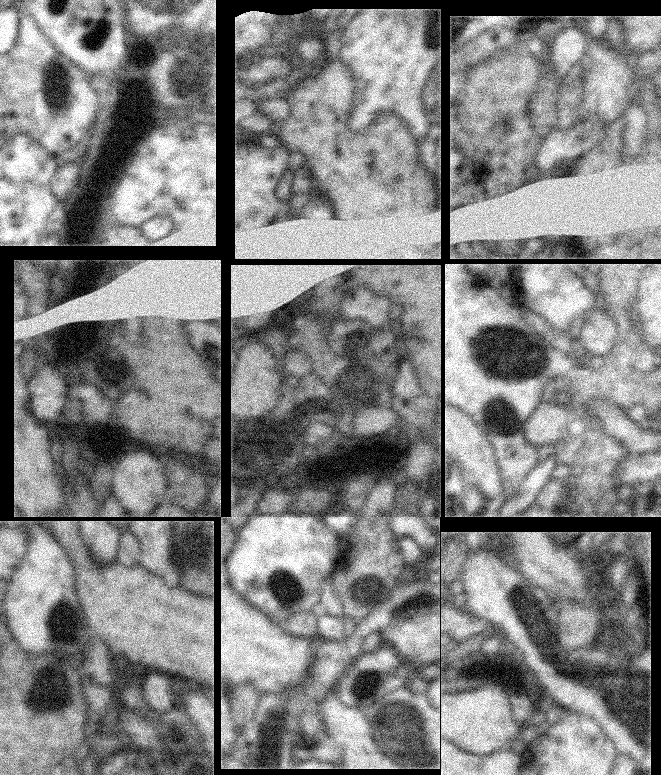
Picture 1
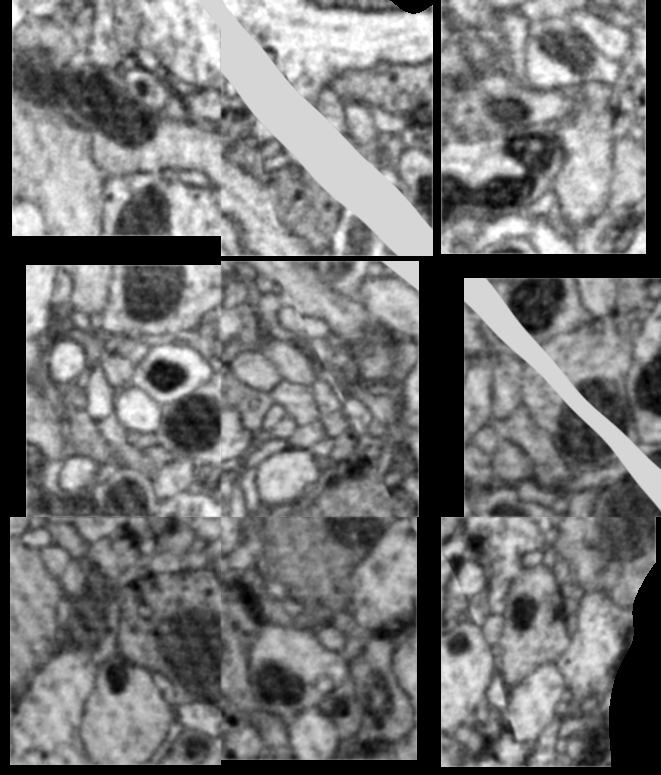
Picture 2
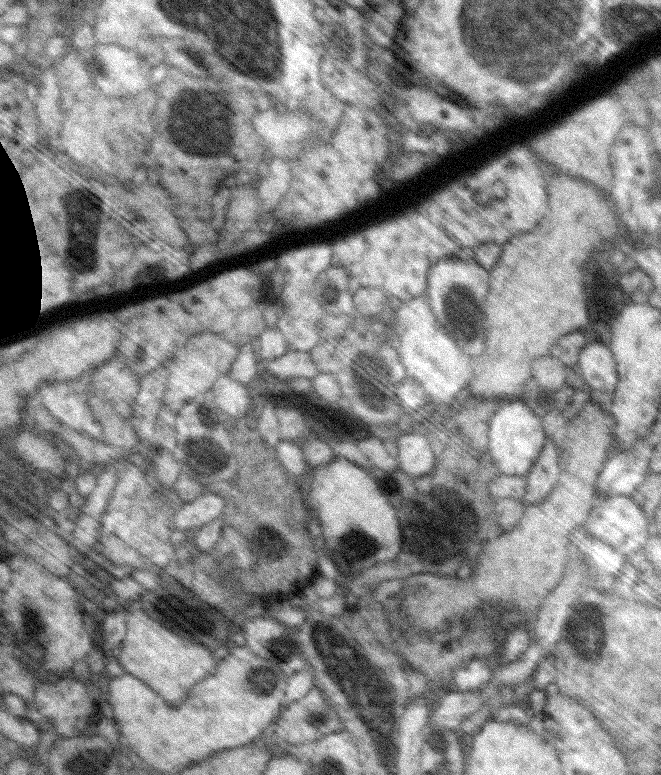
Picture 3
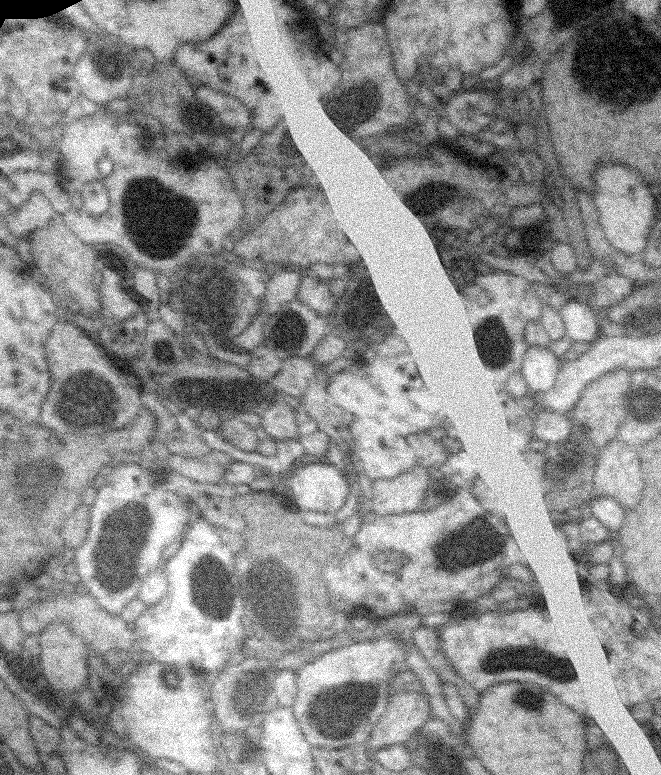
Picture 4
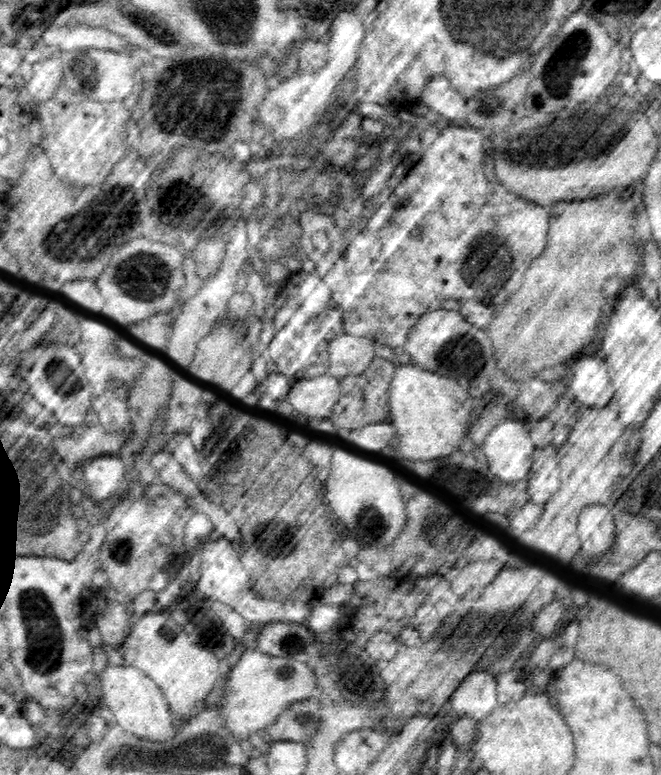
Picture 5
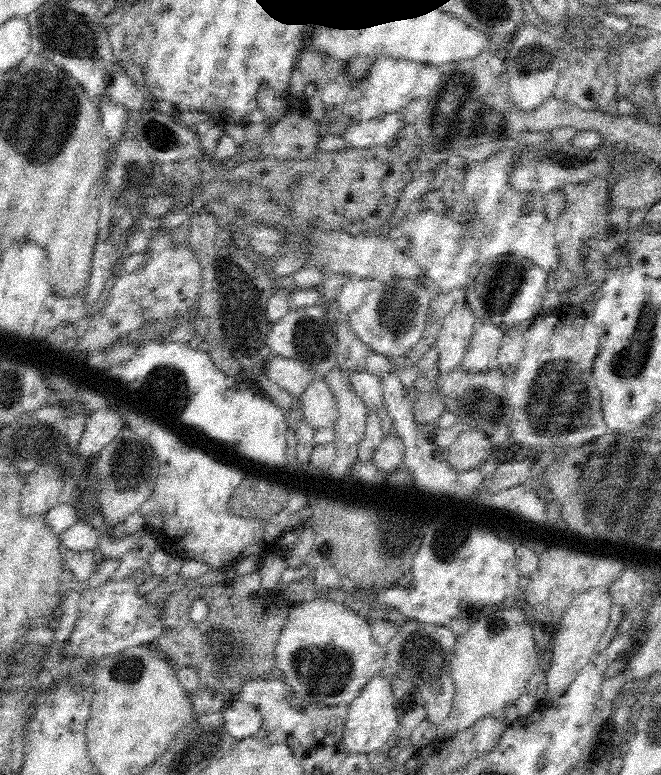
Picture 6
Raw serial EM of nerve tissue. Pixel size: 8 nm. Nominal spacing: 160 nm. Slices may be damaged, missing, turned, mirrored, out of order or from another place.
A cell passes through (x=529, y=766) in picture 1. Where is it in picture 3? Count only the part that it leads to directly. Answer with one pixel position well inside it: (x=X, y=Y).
(x=68, y=705)

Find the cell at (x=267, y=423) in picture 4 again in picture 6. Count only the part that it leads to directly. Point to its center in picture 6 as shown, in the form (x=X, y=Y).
(x=351, y=425)

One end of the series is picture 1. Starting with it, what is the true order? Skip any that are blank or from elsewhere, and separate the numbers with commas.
1, 3, 5, 2, 6, 4

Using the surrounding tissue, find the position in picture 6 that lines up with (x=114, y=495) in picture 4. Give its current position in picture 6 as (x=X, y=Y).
(x=533, y=508)

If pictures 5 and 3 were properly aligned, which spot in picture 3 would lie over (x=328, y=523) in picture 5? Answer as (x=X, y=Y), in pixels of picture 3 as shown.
(x=313, y=521)

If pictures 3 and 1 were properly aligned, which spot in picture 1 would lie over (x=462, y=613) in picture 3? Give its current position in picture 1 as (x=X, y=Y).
(x=175, y=645)

